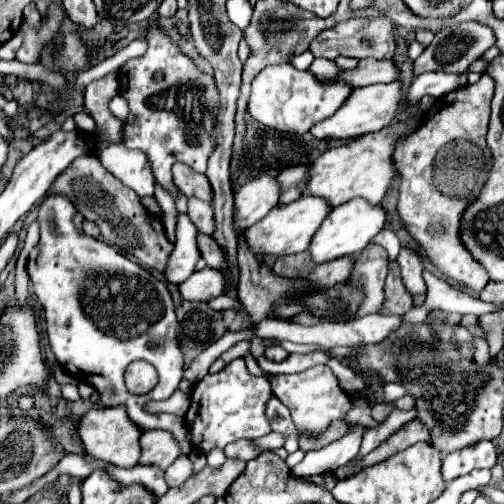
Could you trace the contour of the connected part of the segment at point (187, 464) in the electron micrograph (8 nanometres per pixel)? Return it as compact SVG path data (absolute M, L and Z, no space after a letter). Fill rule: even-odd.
M178 457L166 471L168 487L180 487L192 475L192 461L188 457Z

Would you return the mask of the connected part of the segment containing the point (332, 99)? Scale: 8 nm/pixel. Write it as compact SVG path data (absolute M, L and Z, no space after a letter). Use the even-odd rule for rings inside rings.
M290 63L270 65L268 69L262 69L252 81L248 113L270 129L292 135L304 135L312 129L312 125L336 113L336 109L340 109L340 105L344 105L344 101L348 99L348 93L352 93L352 85L348 85L346 81L322 83L308 71L298 71Z

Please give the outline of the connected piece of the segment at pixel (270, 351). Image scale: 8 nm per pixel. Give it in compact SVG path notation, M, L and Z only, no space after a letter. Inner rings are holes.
M270 345L270 347L266 347L266 353L264 355L270 361L284 361L286 355L288 355L288 351L282 345Z

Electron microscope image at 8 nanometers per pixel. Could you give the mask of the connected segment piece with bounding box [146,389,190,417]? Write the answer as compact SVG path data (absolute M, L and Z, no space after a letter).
M176 389L166 401L152 401L146 405L146 409L150 413L172 413L172 415L178 415L178 417L184 417L184 413L188 411L188 405L190 405L190 395Z

